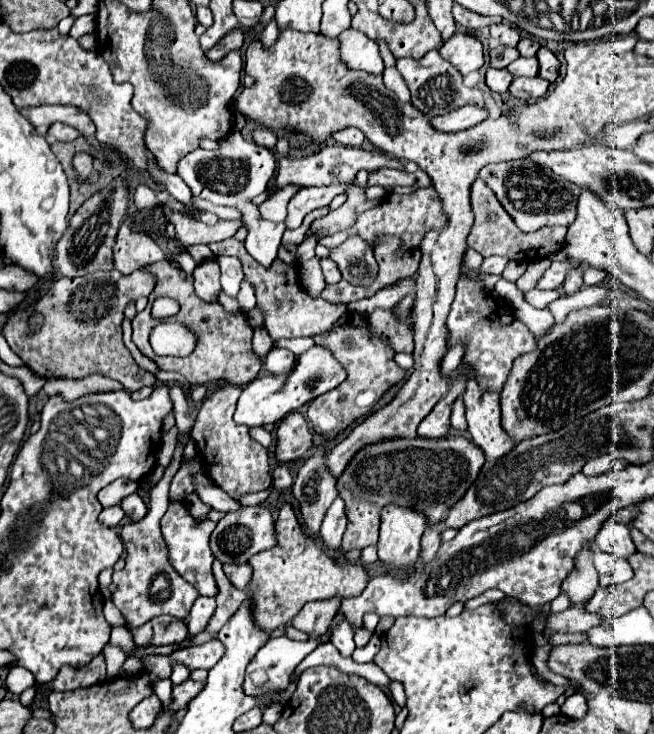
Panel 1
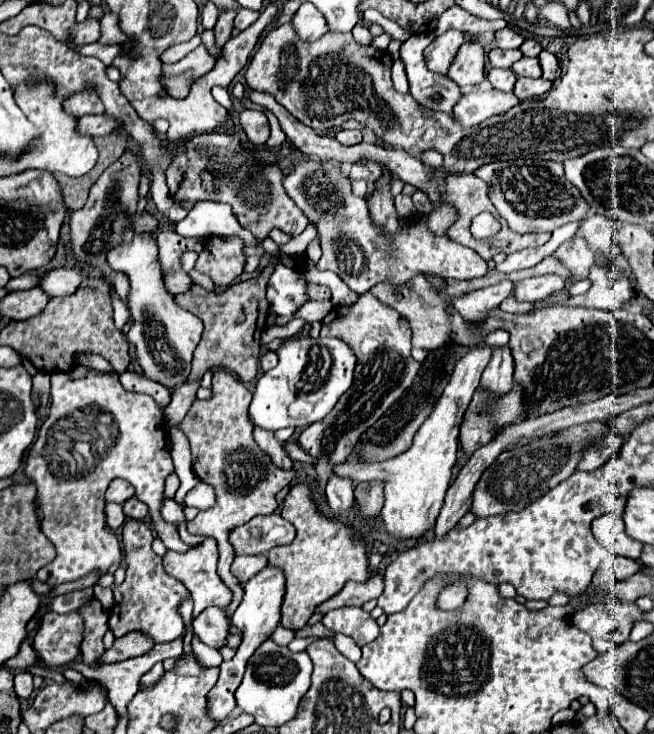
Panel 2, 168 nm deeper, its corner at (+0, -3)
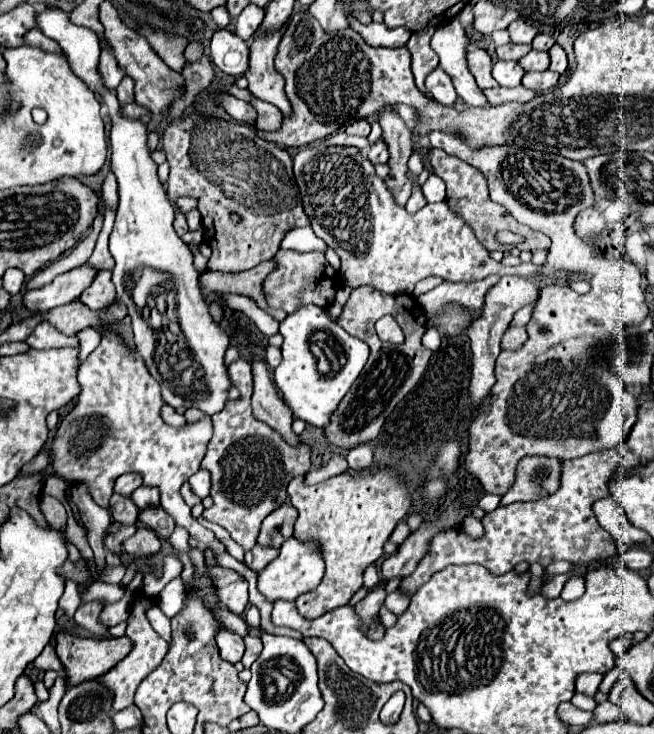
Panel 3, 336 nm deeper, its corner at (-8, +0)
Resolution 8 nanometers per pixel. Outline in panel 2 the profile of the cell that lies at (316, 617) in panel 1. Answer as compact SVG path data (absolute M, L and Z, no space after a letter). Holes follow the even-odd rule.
M380 575L370 577L370 581L364 585L362 583L346 583L346 587L338 595L334 595L326 603L318 605L314 613L326 615L326 611L340 609L340 607L360 607L362 603L376 599L380 593L382 593L382 577Z

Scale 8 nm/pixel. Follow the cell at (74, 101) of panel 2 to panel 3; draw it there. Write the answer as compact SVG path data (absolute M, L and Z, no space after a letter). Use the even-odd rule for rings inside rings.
M102 50L100 72L102 72L102 78L106 80L106 84L110 84L110 88L116 88L120 84L120 80L124 78L124 70L118 66L118 62L110 50Z

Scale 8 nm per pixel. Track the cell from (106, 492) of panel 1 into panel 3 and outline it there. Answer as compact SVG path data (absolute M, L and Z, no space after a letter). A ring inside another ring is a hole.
M122 474L122 476L116 480L114 492L122 494L122 496L130 496L138 486L142 486L142 476L140 476L140 474Z

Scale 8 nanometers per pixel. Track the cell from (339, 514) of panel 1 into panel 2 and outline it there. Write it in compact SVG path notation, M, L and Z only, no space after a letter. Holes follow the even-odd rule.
M332 475L326 485L326 497L328 497L328 515L332 519L338 519L344 511L348 511L354 503L354 485L350 479L342 479L338 475Z

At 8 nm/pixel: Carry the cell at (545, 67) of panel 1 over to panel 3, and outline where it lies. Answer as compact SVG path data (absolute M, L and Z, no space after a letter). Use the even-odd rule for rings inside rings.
M554 44L554 46L548 50L548 54L550 54L550 70L554 70L554 72L558 72L558 74L564 74L566 68L568 68L568 60L566 60L564 48L562 48L560 44Z

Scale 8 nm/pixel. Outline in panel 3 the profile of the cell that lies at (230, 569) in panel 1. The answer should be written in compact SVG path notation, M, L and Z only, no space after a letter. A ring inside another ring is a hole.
M256 544L252 550L246 552L246 564L248 564L248 568L252 568L256 572L262 572L276 556L278 556L278 550Z

